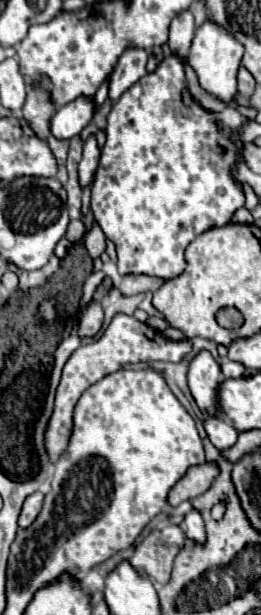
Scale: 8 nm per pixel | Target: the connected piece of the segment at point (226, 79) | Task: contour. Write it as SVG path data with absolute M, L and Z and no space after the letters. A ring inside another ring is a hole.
M207 17L205 23L195 31L187 61L195 69L199 83L205 91L213 93L221 101L231 101L237 95L237 69L241 65L243 51L245 47L227 29Z

